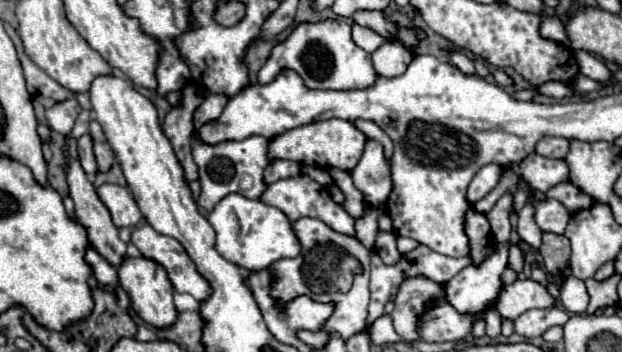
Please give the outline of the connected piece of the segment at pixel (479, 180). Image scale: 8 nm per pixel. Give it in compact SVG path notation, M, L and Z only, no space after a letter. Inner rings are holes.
M485 165L483 169L477 171L477 175L473 177L473 181L469 183L469 191L467 191L467 199L469 203L475 203L479 199L483 199L499 181L501 177L501 165Z

